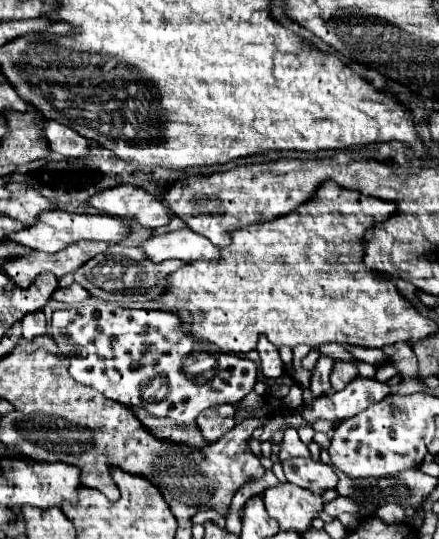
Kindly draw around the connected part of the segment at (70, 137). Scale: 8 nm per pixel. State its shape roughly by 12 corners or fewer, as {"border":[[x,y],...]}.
{"border":[[43,121],[51,151],[89,155],[89,139],[57,121]]}

